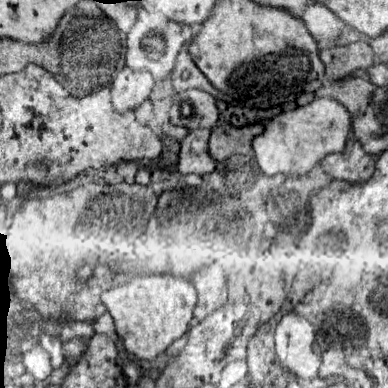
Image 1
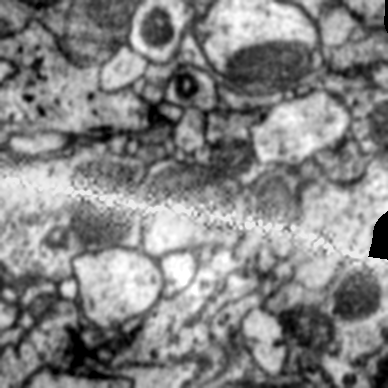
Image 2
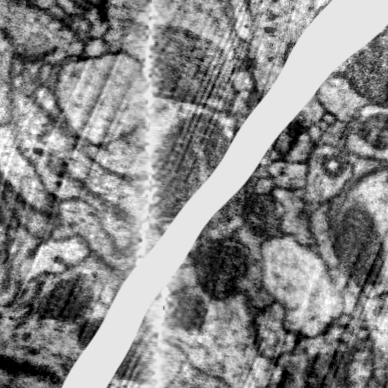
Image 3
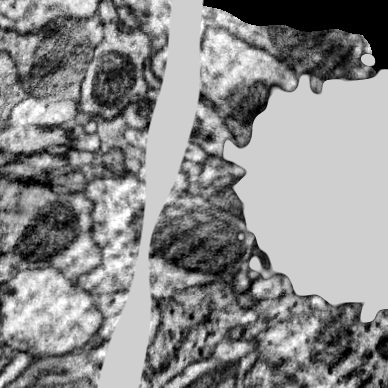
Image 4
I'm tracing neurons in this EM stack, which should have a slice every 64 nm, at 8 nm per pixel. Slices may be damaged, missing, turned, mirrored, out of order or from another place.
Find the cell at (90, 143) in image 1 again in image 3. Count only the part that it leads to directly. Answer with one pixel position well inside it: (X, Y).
(282, 9)

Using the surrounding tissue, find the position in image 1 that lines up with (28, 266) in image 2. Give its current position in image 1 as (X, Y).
(60, 307)

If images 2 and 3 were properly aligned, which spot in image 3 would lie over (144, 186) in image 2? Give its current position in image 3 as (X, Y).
(208, 112)

